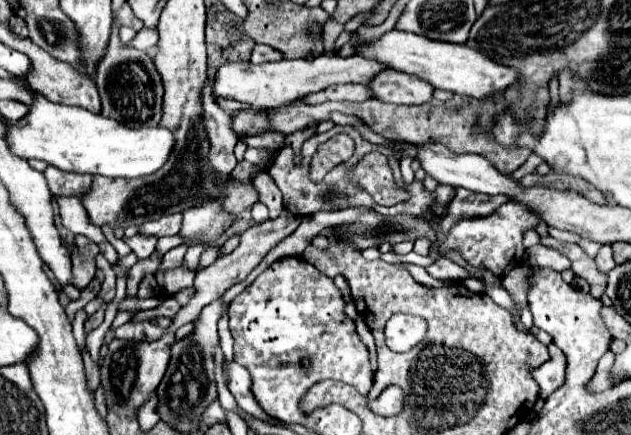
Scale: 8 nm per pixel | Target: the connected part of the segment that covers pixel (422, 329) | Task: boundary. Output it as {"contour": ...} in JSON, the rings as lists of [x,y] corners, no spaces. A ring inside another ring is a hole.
{"contour":[[[394,315],[386,325],[386,345],[392,351],[408,351],[418,345],[427,333],[427,323],[414,315]]]}

